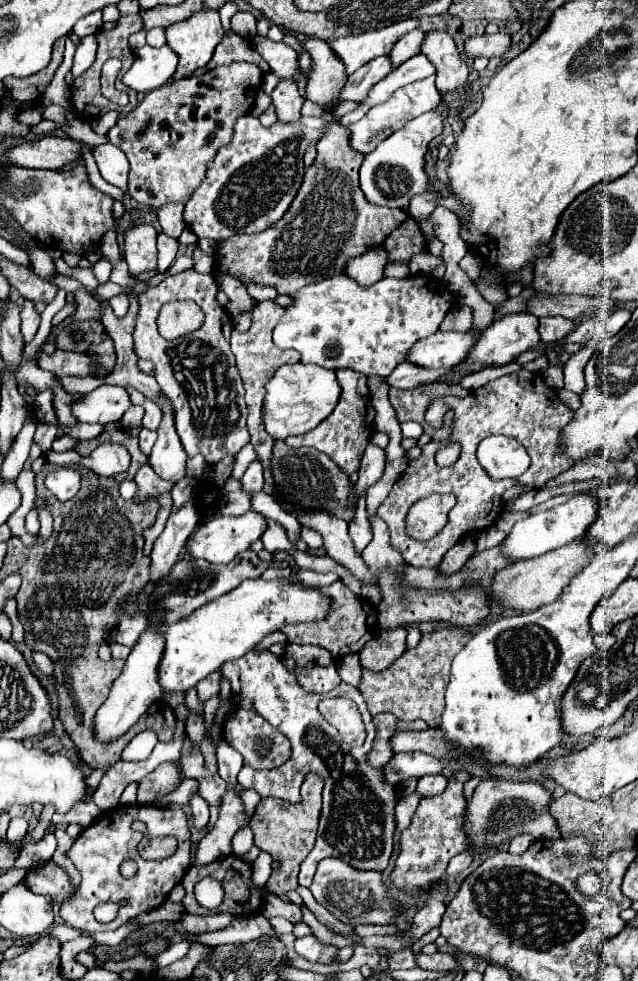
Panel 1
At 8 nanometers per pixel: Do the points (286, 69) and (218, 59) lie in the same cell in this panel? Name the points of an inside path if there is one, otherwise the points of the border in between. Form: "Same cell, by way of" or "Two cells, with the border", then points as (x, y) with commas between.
Two cells, with the border (250, 40), (252, 48), (270, 65), (271, 71)

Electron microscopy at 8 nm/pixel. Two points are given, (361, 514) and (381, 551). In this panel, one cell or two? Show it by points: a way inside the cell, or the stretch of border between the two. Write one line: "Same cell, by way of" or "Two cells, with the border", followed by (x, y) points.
Two cells, with the border (362, 553), (362, 550), (364, 550), (364, 548), (368, 546), (373, 536), (372, 527), (369, 521), (369, 515)

